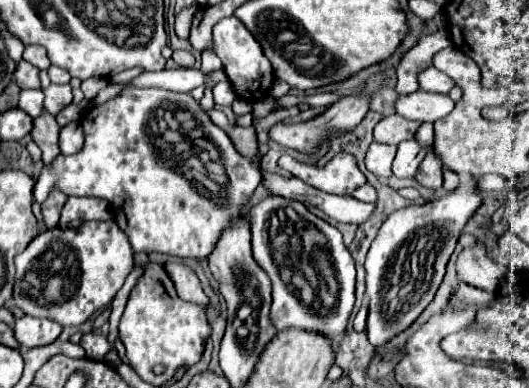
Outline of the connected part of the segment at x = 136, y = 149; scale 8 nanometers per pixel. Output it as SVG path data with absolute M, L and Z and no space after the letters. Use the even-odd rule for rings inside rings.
M125 87L123 93L103 105L95 105L83 121L85 145L81 153L61 155L51 167L41 169L35 185L35 201L43 203L53 187L67 195L107 199L119 229L127 235L135 253L167 253L181 259L207 259L221 233L235 219L249 221L249 197L257 189L259 165L241 157L231 139L219 129L189 93L165 91L159 87Z

